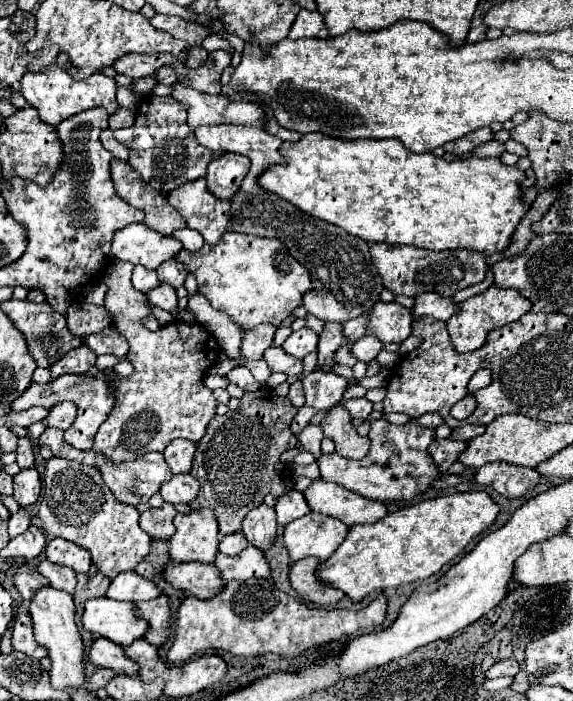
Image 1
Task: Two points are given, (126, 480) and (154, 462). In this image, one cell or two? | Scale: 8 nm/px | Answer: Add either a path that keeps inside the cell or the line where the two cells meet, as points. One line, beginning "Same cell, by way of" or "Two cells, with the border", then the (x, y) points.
Same cell, by way of (139, 467)

